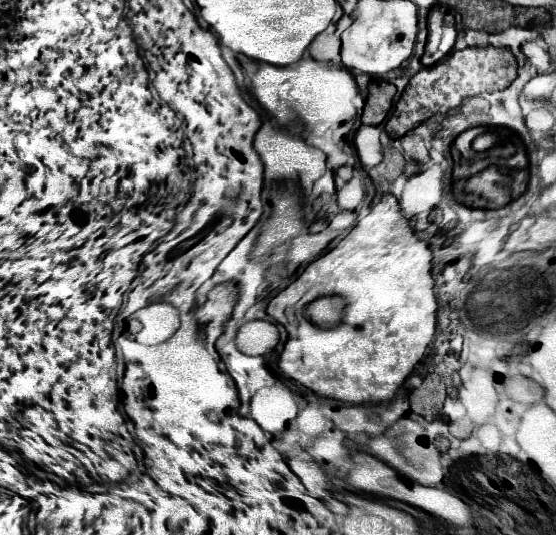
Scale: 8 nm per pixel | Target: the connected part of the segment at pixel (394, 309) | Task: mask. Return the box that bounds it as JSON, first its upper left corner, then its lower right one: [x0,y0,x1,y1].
[266,193,438,403]

